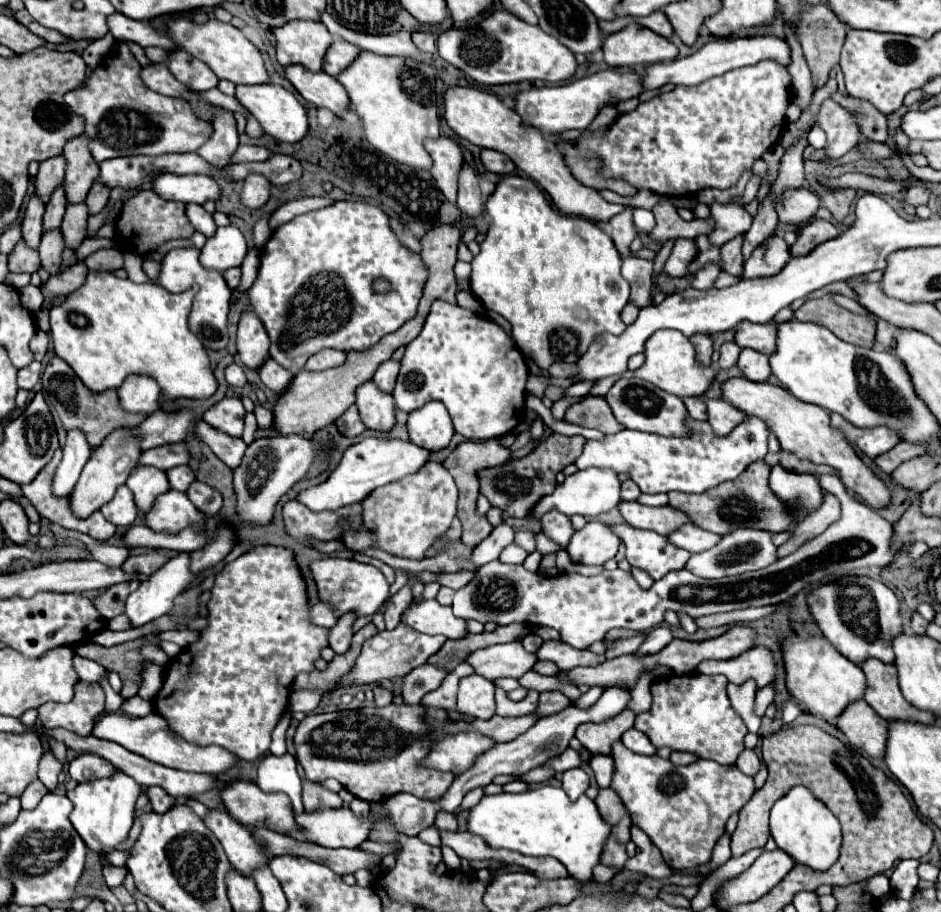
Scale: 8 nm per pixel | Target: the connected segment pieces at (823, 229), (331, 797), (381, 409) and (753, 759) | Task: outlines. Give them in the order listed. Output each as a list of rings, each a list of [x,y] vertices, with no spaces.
[[[815,217],[815,219],[811,219],[811,221],[803,227],[797,243],[791,247],[791,255],[793,255],[793,257],[805,255],[805,253],[809,253],[815,245],[819,245],[819,243],[823,243],[823,241],[829,241],[829,239],[833,239],[833,237],[837,237],[837,235],[839,235],[839,231],[837,231],[837,227],[835,227],[833,223]]]
[[[303,779],[303,805],[307,811],[317,811],[317,809],[337,809],[343,805],[343,801],[337,793],[325,789],[321,783]]]
[[[369,381],[357,389],[355,403],[359,407],[361,419],[367,429],[387,433],[395,427],[395,411],[397,411],[395,401],[391,395],[377,391],[377,385],[373,381]]]
[[[745,749],[741,755],[739,755],[739,759],[737,759],[737,763],[735,763],[745,775],[749,775],[749,777],[755,777],[755,773],[759,771],[759,767],[761,767],[761,761],[759,761],[759,757],[755,755],[755,751],[751,751],[751,749]]]

